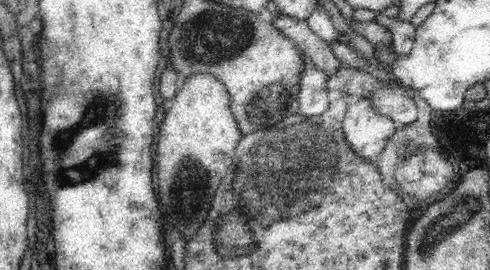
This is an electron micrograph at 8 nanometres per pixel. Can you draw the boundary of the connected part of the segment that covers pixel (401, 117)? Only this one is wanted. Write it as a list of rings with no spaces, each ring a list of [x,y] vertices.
[[[382,87],[371,91],[366,98],[372,102],[372,108],[376,108],[378,114],[384,114],[404,126],[415,123],[418,117],[415,101],[399,87]]]

